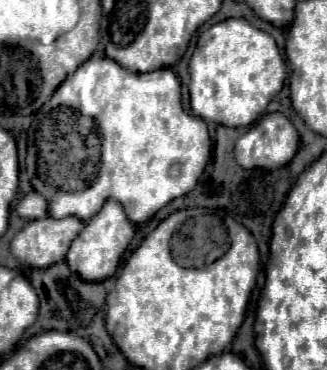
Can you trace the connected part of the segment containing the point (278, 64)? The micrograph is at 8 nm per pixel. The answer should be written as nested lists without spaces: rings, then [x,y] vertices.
[[[227,18],[223,22],[217,22],[209,30],[205,30],[199,40],[197,48],[189,62],[189,94],[191,94],[191,110],[195,116],[203,120],[213,120],[223,126],[249,126],[253,124],[267,108],[267,104],[279,94],[283,88],[283,80],[287,76],[287,66],[279,54],[277,42],[271,34],[257,30],[251,26],[245,18]]]

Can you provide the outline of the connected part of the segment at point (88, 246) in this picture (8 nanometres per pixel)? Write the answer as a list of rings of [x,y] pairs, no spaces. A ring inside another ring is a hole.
[[[107,200],[105,206],[101,208],[101,212],[97,216],[93,216],[85,224],[83,232],[71,242],[71,248],[67,254],[67,264],[73,272],[77,272],[87,282],[103,282],[117,272],[119,260],[121,260],[127,244],[131,242],[133,234],[135,234],[135,230],[131,226],[131,222],[127,220],[121,204],[115,200]]]

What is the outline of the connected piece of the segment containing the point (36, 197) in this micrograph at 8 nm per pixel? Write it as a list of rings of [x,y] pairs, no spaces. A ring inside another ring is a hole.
[[[29,192],[21,198],[21,202],[17,204],[15,212],[23,218],[23,220],[37,220],[37,218],[45,218],[47,216],[47,202],[39,192]]]

